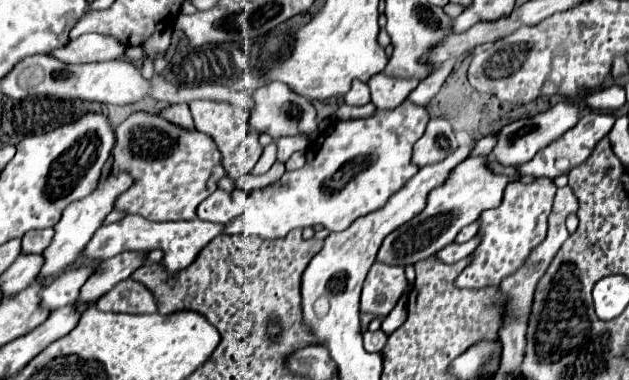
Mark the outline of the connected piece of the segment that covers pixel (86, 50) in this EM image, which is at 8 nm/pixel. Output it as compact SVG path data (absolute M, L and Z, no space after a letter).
M87 33L73 39L69 45L51 51L53 57L65 63L91 63L91 61L111 61L125 57L127 43L117 37L107 37L99 33Z

